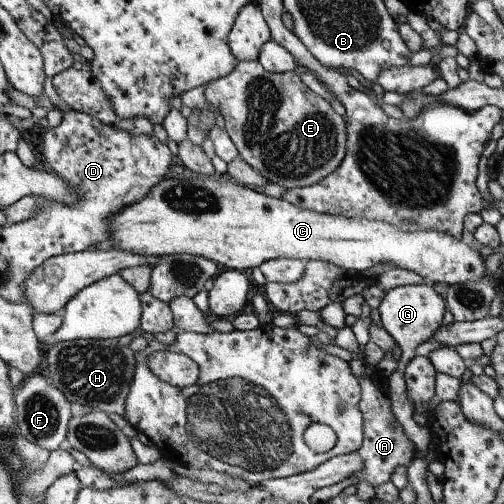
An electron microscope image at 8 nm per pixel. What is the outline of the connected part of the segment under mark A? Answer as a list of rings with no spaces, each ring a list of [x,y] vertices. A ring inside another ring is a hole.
[[[377,367],[367,377],[358,379],[361,388],[361,400],[358,404],[363,415],[363,442],[356,450],[356,454],[362,458],[362,470],[354,472],[350,477],[356,477],[366,481],[373,488],[391,480],[391,476],[397,466],[408,467],[417,455],[414,442],[404,434],[404,428],[400,420],[396,420],[392,402],[390,402],[389,377]]]

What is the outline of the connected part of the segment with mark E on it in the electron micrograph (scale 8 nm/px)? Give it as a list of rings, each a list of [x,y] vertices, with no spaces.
[[[238,61],[230,74],[208,84],[204,94],[226,121],[225,130],[234,142],[239,157],[262,174],[268,184],[278,184],[287,190],[314,186],[334,173],[344,159],[348,140],[344,118],[302,82],[299,70],[278,74],[266,71],[260,62]]]

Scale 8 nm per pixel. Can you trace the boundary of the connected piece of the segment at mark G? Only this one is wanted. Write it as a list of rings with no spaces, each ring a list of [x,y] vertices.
[[[420,284],[413,286],[398,286],[389,290],[378,311],[383,328],[392,336],[397,346],[402,350],[398,366],[402,366],[402,372],[406,370],[410,360],[416,356],[416,348],[420,344],[430,341],[432,334],[436,334],[442,326],[442,320],[446,312],[446,301],[443,300],[432,285]]]

